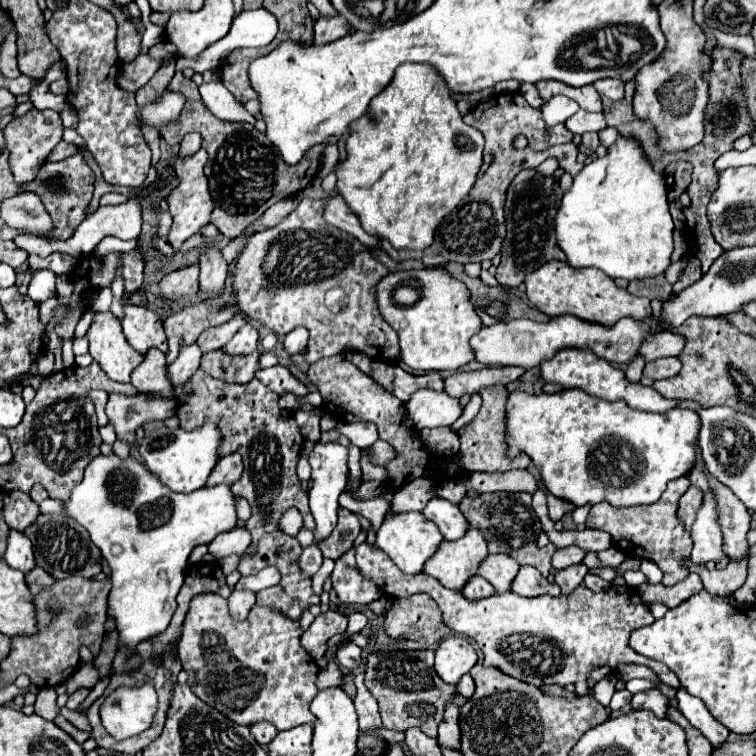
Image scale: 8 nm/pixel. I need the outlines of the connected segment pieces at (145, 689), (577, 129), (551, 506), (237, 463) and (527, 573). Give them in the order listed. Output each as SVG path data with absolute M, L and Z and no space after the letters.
M152 682L134 688L114 690L100 706L100 718L106 732L116 738L132 738L148 730L158 710L158 696Z
M578 110L565 122L566 127L574 134L582 135L584 132L598 132L606 128L606 120L602 114L592 114Z
M548 494L548 510L550 510L550 518L554 522L558 522L564 514L572 512L574 506L568 504L568 502L564 502L564 500L560 500L560 498L556 498L556 496L552 496L552 494Z
M238 452L228 454L220 458L216 468L212 470L206 486L218 486L218 484L234 484L242 476L242 456Z
M522 566L516 580L512 582L512 590L520 596L534 598L542 594L560 596L560 588L554 582L548 582L534 566Z

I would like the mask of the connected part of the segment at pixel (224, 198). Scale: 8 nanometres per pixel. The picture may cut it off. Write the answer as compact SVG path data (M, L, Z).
M182 72L174 74L170 82L170 90L180 92L186 98L186 104L184 104L184 112L180 112L180 116L176 118L176 124L164 124L164 128L160 128L160 136L169 145L180 144L183 137L190 132L198 132L202 136L202 148L208 152L206 178L214 202L210 222L226 238L240 236L246 230L246 226L250 226L256 218L260 218L272 204L304 190L316 176L324 146L310 148L308 154L300 160L300 164L288 166L280 158L276 146L272 146L270 140L264 134L260 134L254 126L222 122L214 114L210 114L208 108L202 104L198 86L192 80L184 78Z

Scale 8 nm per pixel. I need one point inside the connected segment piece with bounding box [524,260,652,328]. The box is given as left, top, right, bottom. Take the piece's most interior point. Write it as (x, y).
(555, 289)

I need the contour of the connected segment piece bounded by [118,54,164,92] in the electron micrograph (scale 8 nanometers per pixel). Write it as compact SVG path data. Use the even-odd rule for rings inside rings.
M140 54L134 62L122 66L122 72L118 76L118 86L122 86L124 90L136 92L136 90L140 90L156 74L156 70L162 64L164 64L162 60L158 62L158 60L152 60L150 56Z

